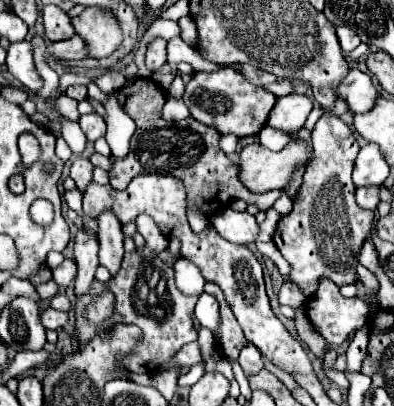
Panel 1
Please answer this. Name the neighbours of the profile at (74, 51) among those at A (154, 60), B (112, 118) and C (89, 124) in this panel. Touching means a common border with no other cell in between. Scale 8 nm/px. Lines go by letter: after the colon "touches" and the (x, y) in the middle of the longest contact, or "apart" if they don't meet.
A: apart
B: apart
C: apart

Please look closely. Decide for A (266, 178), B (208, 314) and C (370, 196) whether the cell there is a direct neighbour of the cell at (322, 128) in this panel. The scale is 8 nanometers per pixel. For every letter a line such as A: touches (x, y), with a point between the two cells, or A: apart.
A: touches (311, 157)
B: apart
C: touches (357, 203)

